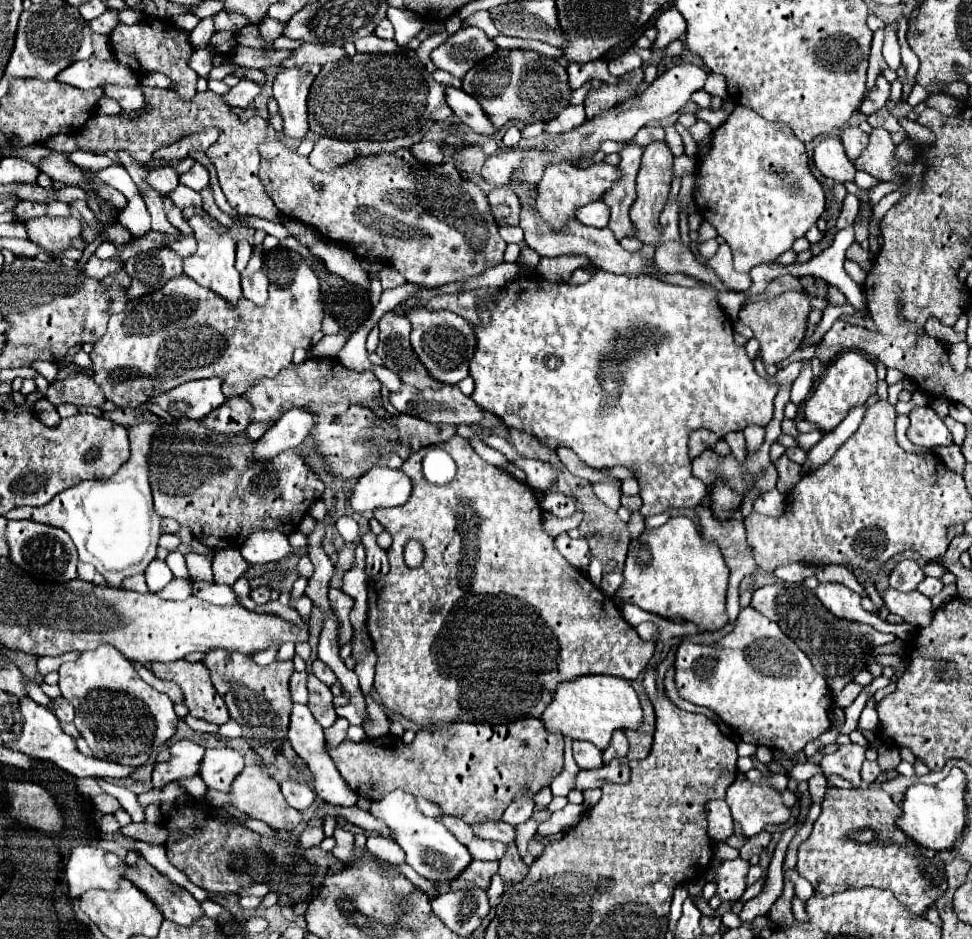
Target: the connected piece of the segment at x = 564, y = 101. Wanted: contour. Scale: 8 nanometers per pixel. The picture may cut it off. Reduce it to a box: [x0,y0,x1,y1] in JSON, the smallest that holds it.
[463,49,573,129]

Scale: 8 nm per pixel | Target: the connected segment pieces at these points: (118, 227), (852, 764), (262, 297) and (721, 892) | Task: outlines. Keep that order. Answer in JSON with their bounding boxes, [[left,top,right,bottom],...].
[[105,223,131,246],[821,745,865,787],[243,271,269,307],[713,859,749,903]]

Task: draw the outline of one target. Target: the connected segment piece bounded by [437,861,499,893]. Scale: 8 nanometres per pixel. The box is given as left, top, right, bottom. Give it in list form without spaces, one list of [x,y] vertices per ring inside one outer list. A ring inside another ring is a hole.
[[[473,861],[471,867],[467,867],[467,871],[459,879],[455,879],[455,883],[451,885],[439,883],[437,889],[439,893],[445,893],[449,889],[465,889],[465,887],[483,887],[487,891],[497,869],[499,869],[497,861]]]

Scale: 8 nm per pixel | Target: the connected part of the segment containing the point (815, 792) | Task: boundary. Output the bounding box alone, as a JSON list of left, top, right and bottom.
[809,775,827,803]

